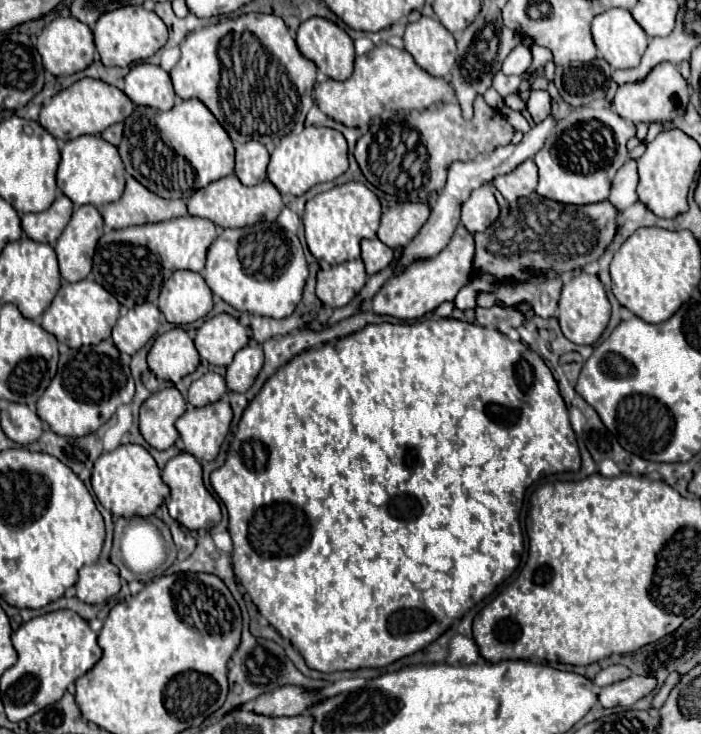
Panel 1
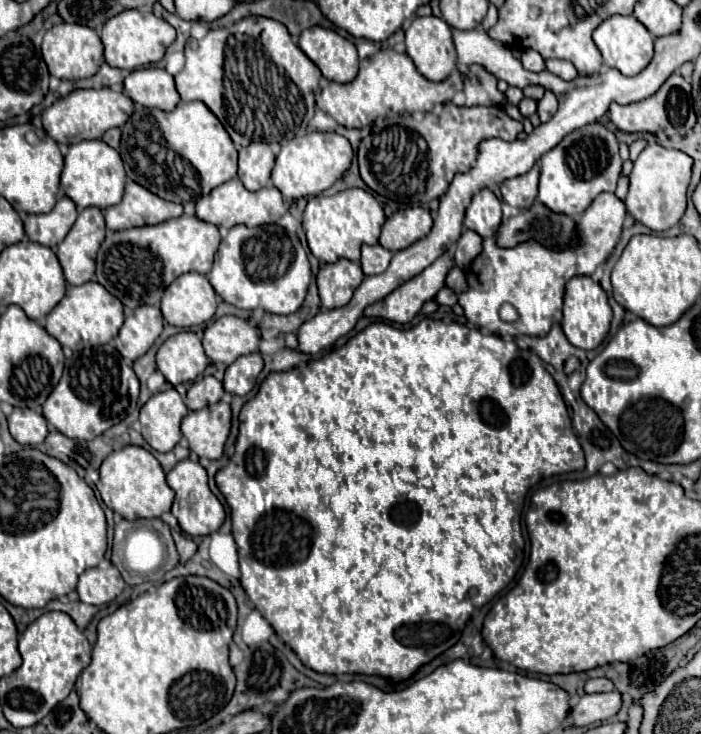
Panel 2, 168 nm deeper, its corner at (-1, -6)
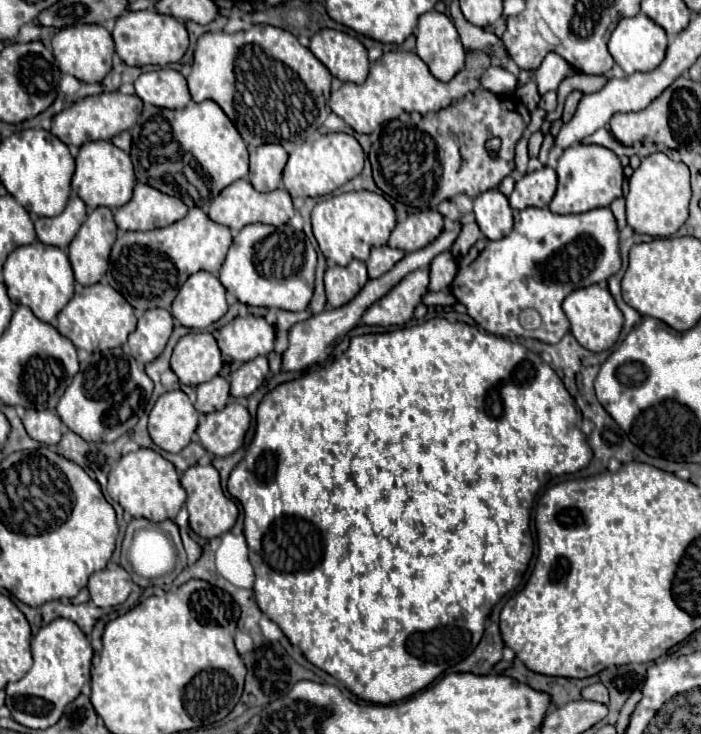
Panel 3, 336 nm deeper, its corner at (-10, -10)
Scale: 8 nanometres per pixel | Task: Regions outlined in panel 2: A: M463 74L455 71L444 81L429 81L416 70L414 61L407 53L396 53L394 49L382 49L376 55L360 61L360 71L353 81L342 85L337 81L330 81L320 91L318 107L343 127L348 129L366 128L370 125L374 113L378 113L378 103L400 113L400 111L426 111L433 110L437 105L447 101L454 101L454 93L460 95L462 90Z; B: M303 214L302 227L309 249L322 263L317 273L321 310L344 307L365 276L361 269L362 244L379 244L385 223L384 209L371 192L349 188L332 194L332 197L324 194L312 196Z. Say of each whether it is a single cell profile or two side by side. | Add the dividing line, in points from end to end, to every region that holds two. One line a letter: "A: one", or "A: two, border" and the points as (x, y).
A: one
B: two, border (360, 262), (358, 260), (340, 258), (334, 262), (322, 264)

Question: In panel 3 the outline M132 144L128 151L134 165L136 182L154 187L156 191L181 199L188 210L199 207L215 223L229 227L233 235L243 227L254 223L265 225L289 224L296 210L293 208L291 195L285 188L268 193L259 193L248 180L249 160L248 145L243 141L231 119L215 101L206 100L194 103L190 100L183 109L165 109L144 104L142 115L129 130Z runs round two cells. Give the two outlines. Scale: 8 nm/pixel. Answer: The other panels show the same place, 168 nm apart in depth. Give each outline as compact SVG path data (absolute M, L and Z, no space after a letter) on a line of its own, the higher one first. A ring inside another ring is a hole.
M190 100L185 108L175 110L144 104L142 115L129 132L132 144L128 154L134 165L136 182L145 183L156 191L181 199L188 210L199 207L207 213L210 203L225 187L239 179L248 178L248 145L215 101L194 103Z
M243 178L225 187L210 203L207 214L212 221L229 227L230 232L236 235L243 227L254 223L275 226L289 224L289 221L297 214L293 206L291 195L285 188L275 189L275 191L268 193L259 193L251 185L248 178Z

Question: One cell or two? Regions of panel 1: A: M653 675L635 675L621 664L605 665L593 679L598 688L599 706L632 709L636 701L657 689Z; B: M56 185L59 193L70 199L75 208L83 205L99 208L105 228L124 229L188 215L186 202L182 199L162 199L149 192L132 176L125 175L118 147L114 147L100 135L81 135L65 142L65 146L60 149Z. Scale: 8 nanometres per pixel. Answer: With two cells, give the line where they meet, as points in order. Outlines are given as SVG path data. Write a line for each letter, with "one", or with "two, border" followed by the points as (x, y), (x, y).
A: two, border (633, 673), (631, 676), (599, 689)
B: two, border (127, 176), (121, 196), (113, 202), (108, 202), (98, 207)

